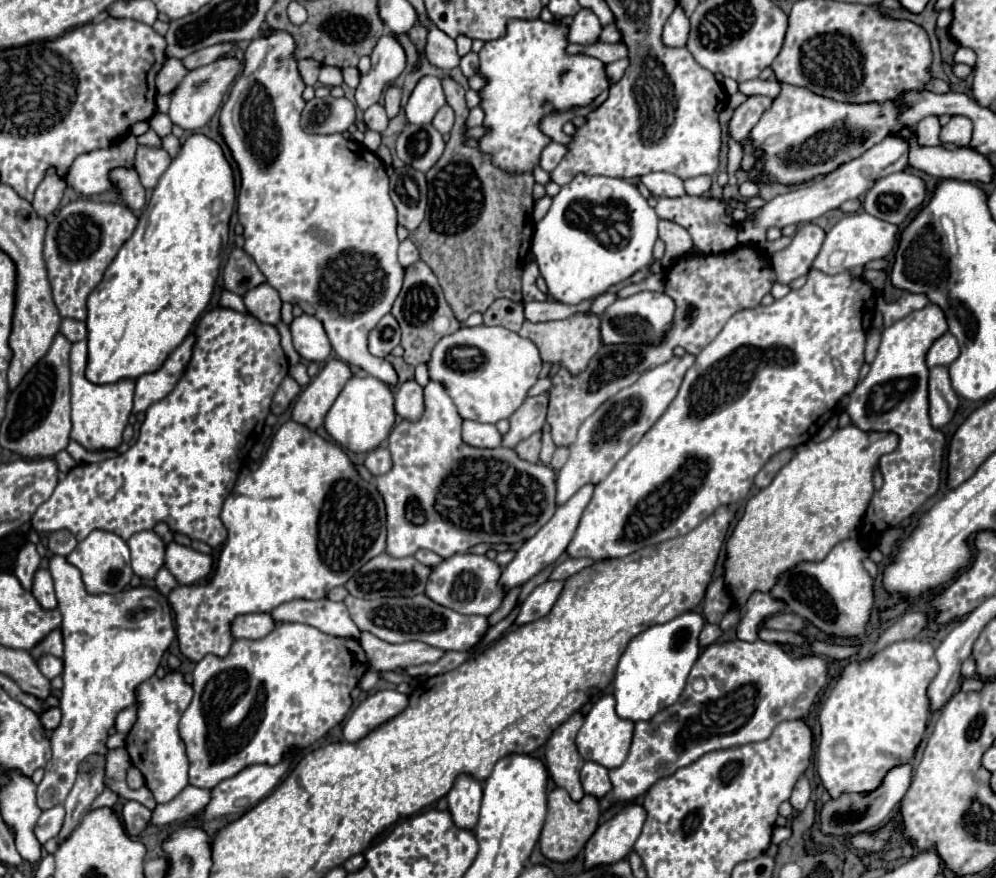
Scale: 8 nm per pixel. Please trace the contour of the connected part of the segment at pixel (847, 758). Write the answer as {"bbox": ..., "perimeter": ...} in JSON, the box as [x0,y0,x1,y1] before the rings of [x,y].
{"bbox":[817,639,939,797],"perimeter":[[[921,639],[897,641],[867,659],[849,663],[843,669],[837,685],[831,689],[819,713],[821,741],[817,747],[817,773],[831,797],[837,797],[845,791],[873,791],[877,789],[877,783],[881,783],[889,767],[905,763],[905,759],[911,759],[915,755],[929,719],[927,685],[937,675],[937,669],[939,665],[933,645]]]}

